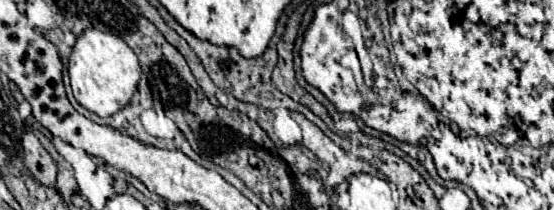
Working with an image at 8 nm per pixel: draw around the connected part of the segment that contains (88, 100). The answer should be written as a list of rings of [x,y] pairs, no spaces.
[[[85,30],[81,36],[77,36],[69,58],[69,78],[75,100],[89,112],[95,112],[97,116],[105,118],[125,108],[133,92],[137,90],[139,76],[139,60],[119,36],[105,34],[101,30]]]

